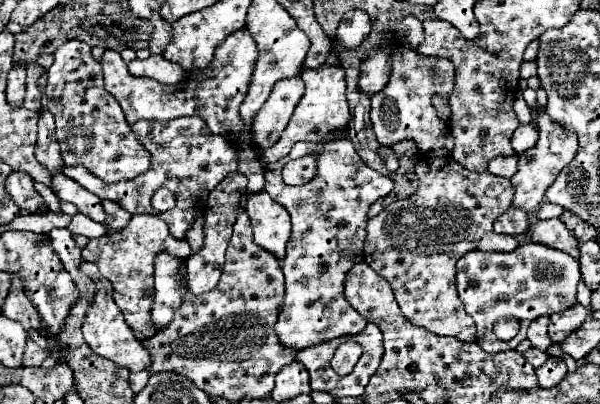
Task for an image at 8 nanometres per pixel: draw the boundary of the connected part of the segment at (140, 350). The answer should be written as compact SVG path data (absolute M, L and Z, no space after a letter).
M84 263L80 265L80 269L84 269L84 275L90 277L96 283L96 293L94 293L94 301L88 307L86 315L84 315L84 323L82 323L82 335L84 341L90 345L90 349L104 357L114 361L120 367L126 367L128 371L144 371L144 367L150 365L150 355L148 351L142 347L142 343L132 335L130 327L126 325L126 321L122 319L120 309L116 307L114 299L112 299L112 285L108 279L102 279L98 273L96 263Z

